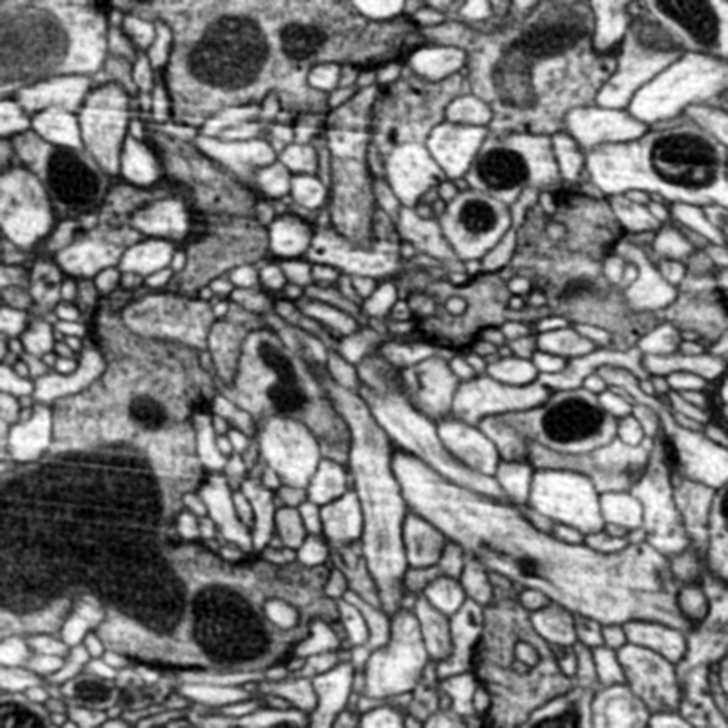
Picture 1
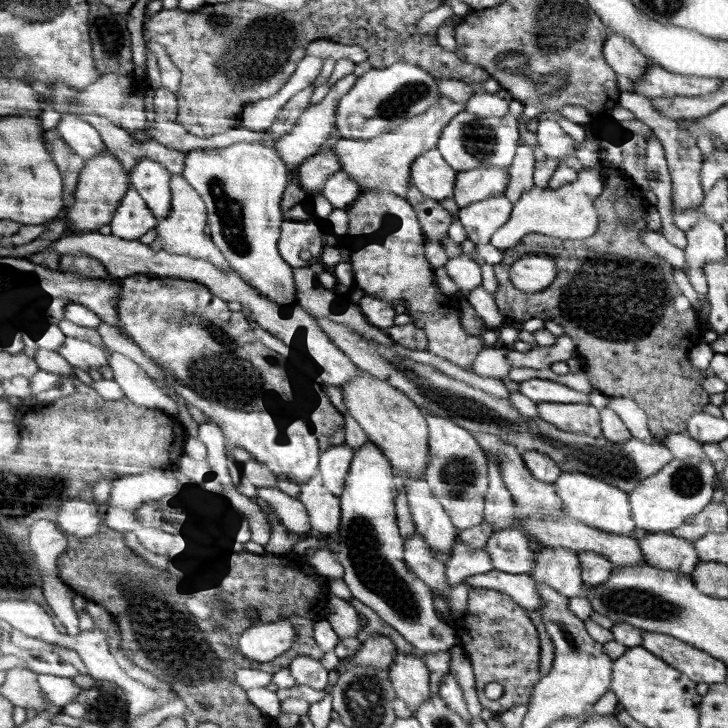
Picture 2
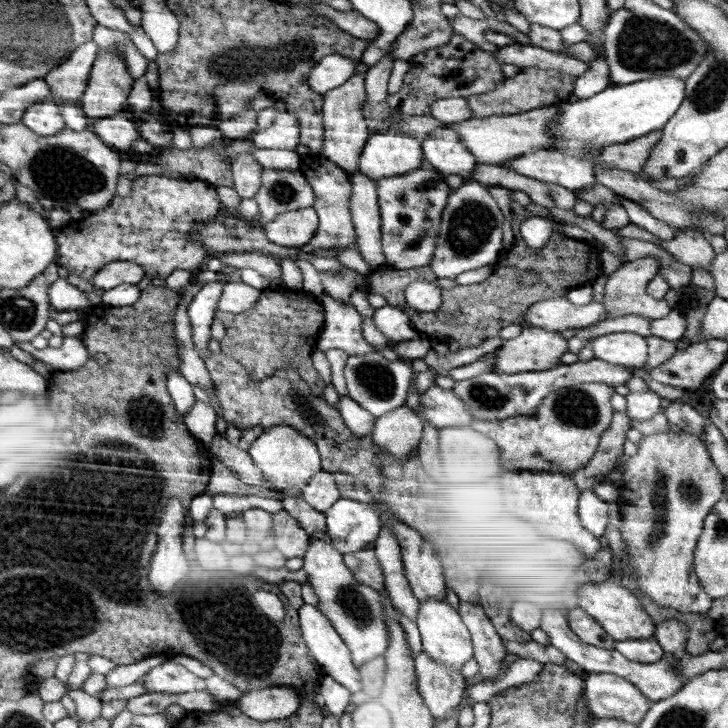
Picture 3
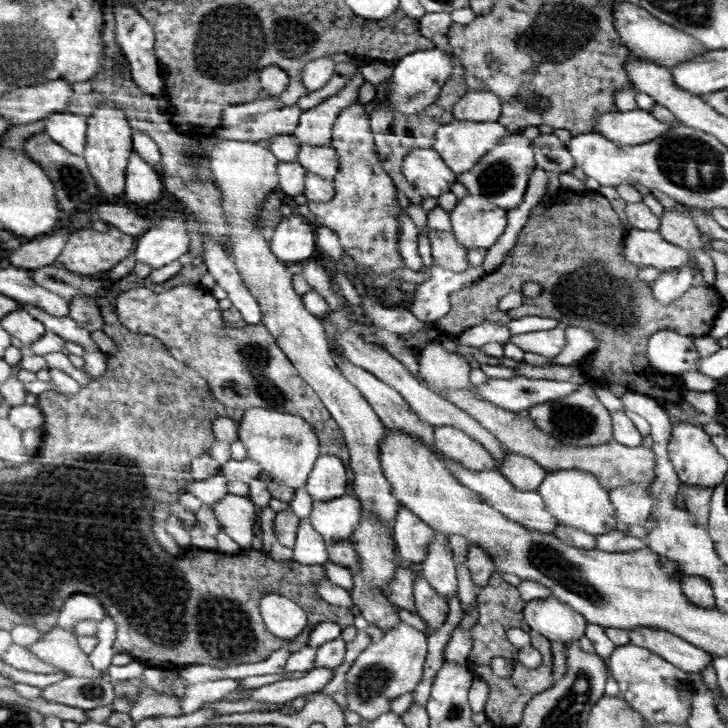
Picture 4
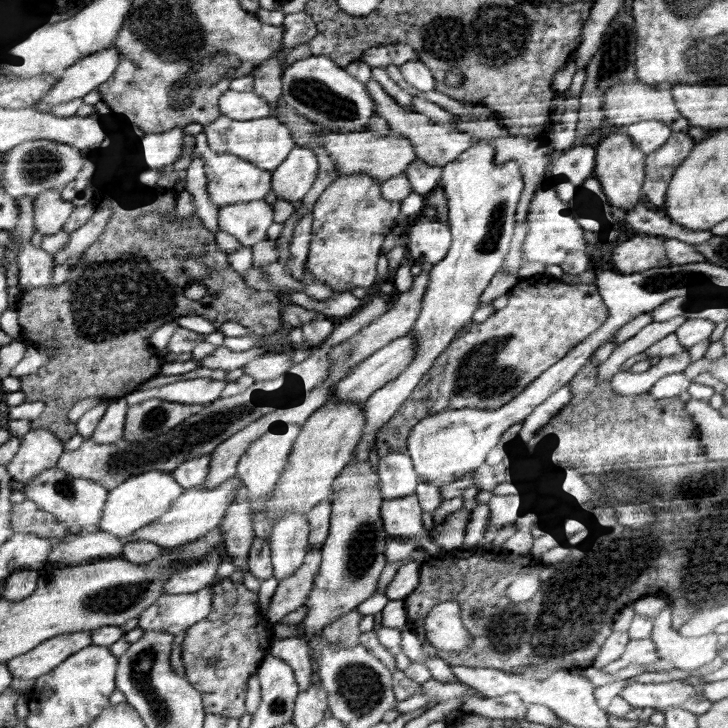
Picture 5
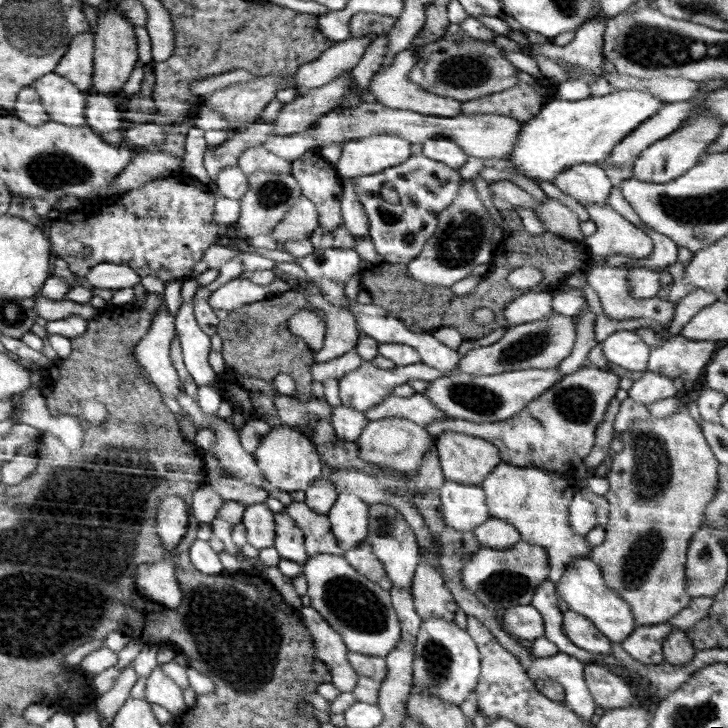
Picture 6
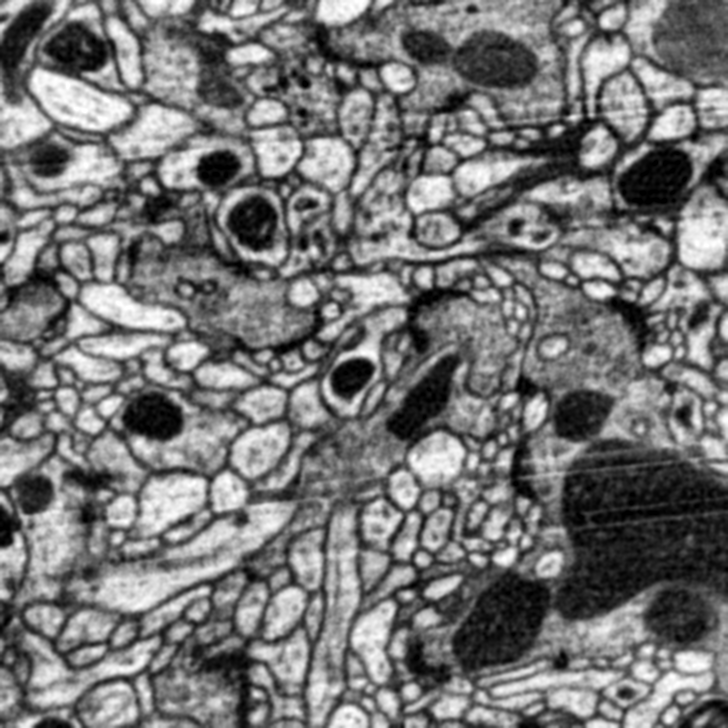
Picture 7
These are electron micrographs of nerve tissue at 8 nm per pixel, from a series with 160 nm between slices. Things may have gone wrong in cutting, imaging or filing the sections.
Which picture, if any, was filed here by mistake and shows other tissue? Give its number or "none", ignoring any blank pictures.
none

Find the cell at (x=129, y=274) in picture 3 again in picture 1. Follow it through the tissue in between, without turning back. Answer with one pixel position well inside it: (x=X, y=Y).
(x=155, y=254)

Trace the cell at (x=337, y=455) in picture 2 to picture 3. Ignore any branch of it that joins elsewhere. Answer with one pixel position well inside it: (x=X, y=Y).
(x=321, y=491)

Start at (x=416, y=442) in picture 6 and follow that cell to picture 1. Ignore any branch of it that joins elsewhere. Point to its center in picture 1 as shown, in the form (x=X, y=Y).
(x=431, y=387)

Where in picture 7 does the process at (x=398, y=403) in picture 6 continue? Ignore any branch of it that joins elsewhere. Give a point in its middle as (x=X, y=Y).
(x=263, y=404)

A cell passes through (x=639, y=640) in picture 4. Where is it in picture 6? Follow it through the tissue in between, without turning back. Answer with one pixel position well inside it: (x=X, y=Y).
(x=583, y=587)

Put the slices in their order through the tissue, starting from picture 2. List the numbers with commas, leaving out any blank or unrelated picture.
2, 5, 4, 1, 7, 3, 6

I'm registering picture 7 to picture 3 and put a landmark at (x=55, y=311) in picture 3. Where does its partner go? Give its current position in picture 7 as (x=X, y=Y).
(x=672, y=311)

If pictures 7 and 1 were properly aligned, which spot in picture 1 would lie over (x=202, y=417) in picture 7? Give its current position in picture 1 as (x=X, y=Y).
(x=525, y=417)

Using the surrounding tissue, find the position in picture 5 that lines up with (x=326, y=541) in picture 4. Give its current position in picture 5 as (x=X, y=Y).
(x=401, y=541)

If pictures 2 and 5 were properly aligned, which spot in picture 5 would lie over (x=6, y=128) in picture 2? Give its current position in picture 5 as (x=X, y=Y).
(x=721, y=128)

